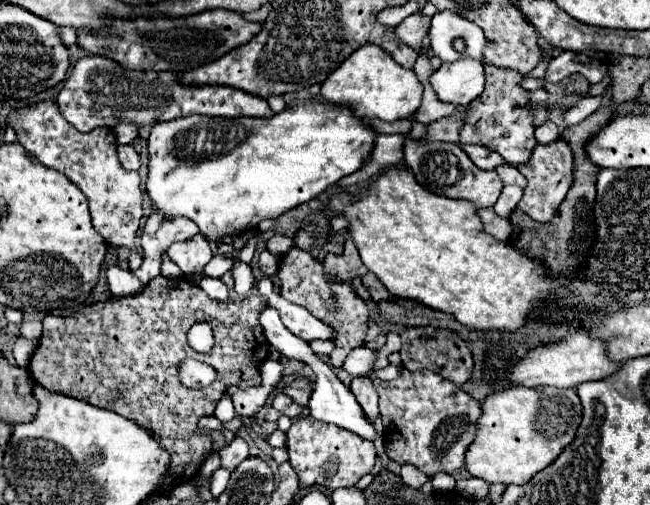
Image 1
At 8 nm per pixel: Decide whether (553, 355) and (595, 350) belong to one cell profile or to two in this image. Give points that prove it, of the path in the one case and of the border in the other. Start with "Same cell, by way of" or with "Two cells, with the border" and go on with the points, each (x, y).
Same cell, by way of (581, 365)

